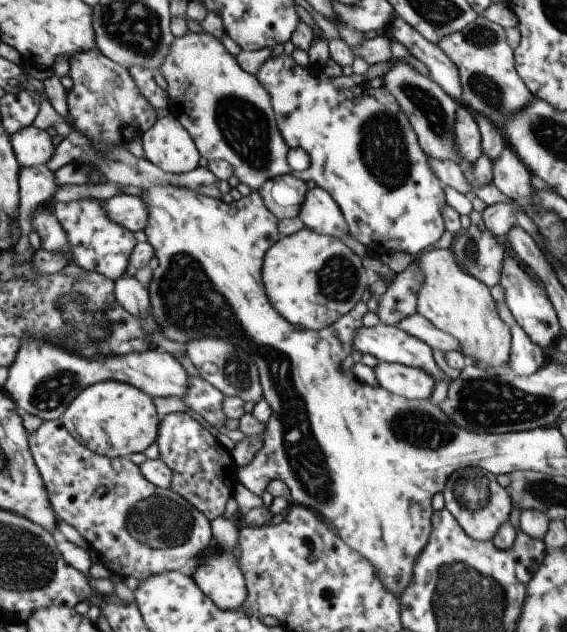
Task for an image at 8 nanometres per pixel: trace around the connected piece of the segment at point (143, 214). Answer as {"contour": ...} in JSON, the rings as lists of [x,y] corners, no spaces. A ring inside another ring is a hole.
{"contour":[[[122,193],[108,199],[108,216],[128,230],[139,233],[150,224],[150,204],[146,204],[142,196]]]}

